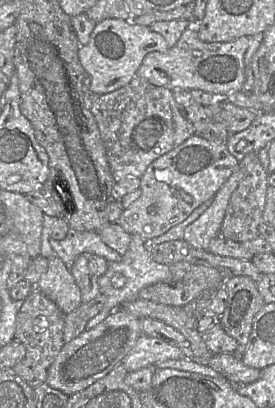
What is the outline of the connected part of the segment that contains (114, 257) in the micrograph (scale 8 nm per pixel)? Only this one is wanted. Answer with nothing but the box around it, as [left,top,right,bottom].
[50,228,122,270]

